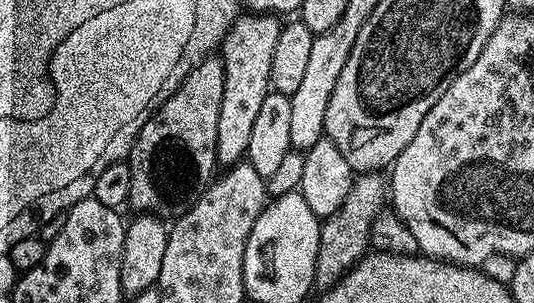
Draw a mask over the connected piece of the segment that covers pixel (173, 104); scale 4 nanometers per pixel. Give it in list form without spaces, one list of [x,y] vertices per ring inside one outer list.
[[[222,58],[202,59],[188,75],[182,76],[175,92],[147,118],[145,125],[137,133],[135,144],[131,146],[130,156],[126,160],[131,179],[127,201],[132,208],[136,207],[136,212],[152,213],[164,221],[174,221],[186,213],[207,190],[213,179],[211,170],[217,167],[217,121],[221,113],[221,93],[224,89]]]

